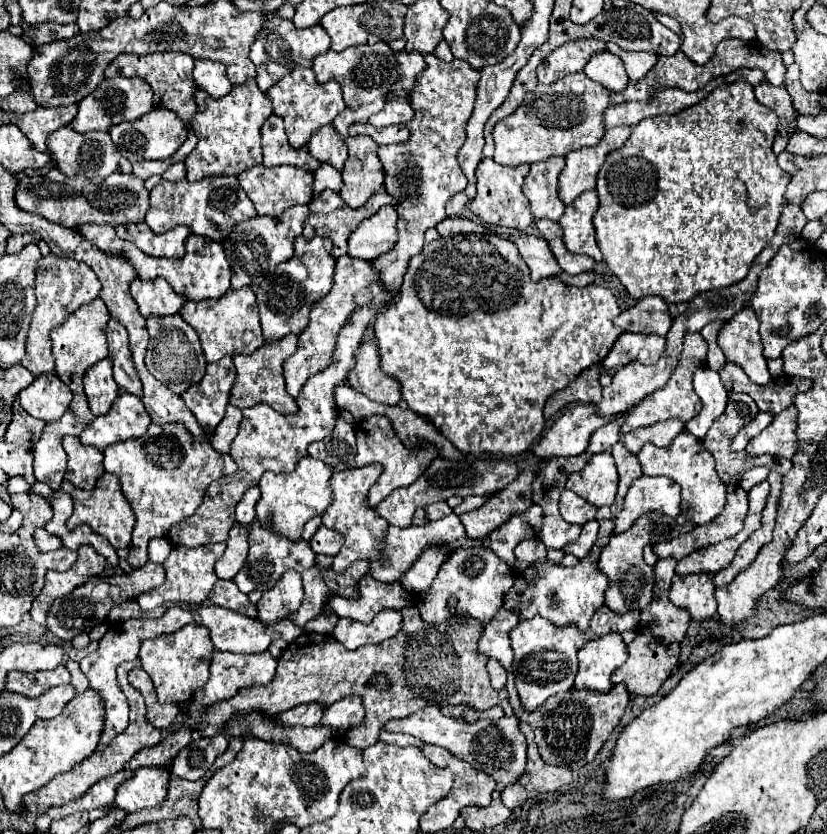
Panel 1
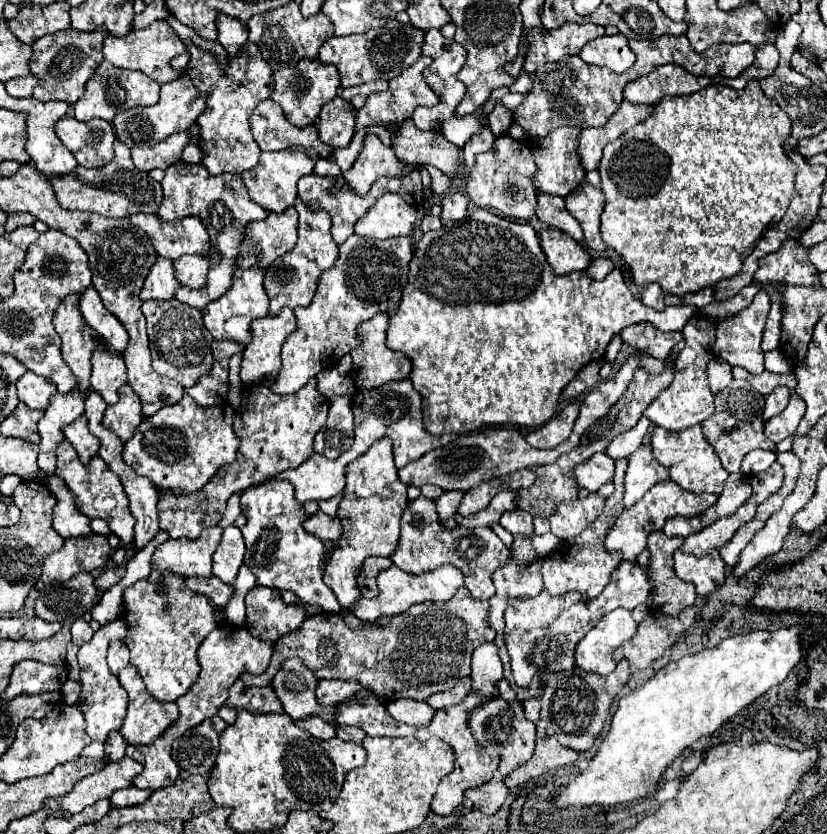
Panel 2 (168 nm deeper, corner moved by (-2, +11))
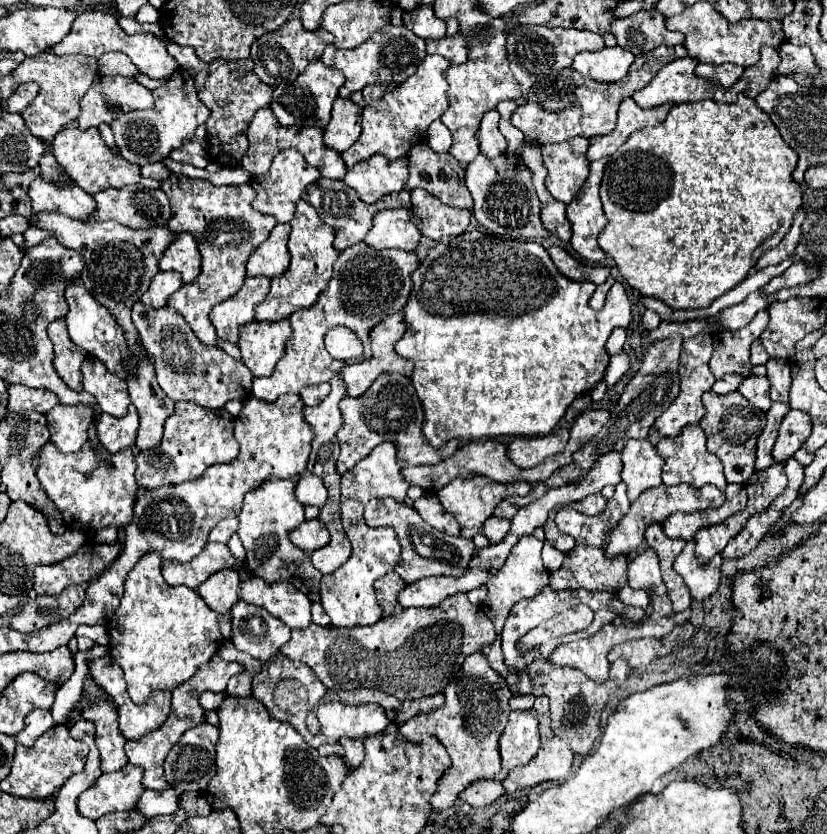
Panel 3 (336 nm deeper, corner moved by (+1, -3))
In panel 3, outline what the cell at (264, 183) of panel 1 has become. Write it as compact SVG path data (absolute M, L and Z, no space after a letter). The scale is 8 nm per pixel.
M283 150L273 158L271 168L263 174L263 176L253 176L249 180L249 184L255 188L257 196L253 200L253 208L263 212L263 214L271 214L277 218L277 222L291 222L293 214L295 214L295 204L301 198L301 194L305 192L305 188L309 184L313 184L315 180L319 180L319 170L309 166L303 158L301 152L295 150Z

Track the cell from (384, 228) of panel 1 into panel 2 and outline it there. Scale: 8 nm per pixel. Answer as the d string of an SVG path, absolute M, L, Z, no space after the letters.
M384 194L366 216L356 222L354 230L358 236L366 238L396 238L408 236L416 222L416 208L406 204L398 194Z

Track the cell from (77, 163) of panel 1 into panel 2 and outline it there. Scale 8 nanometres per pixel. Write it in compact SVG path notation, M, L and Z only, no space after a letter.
M60 118L56 134L84 168L100 168L114 158L114 128L106 120L78 122L76 118Z

